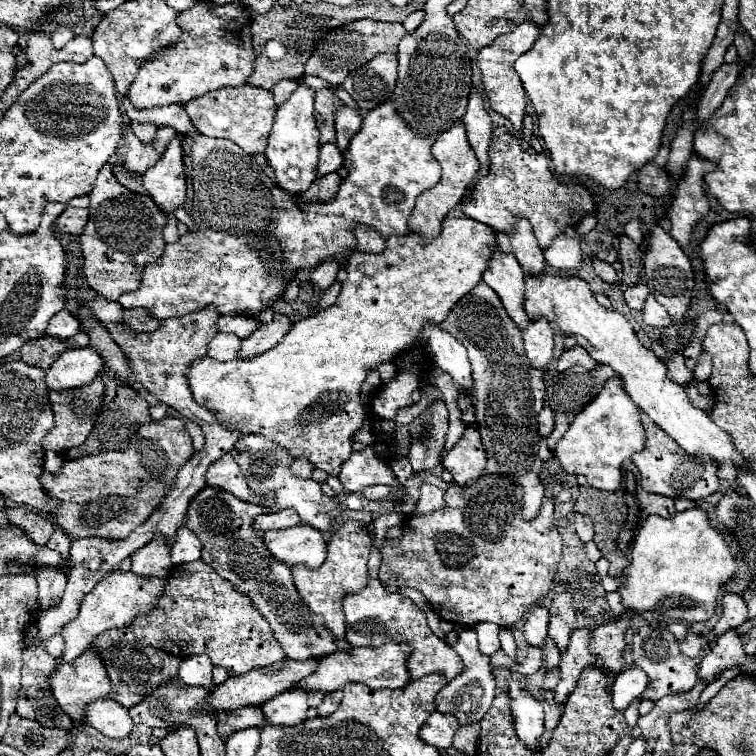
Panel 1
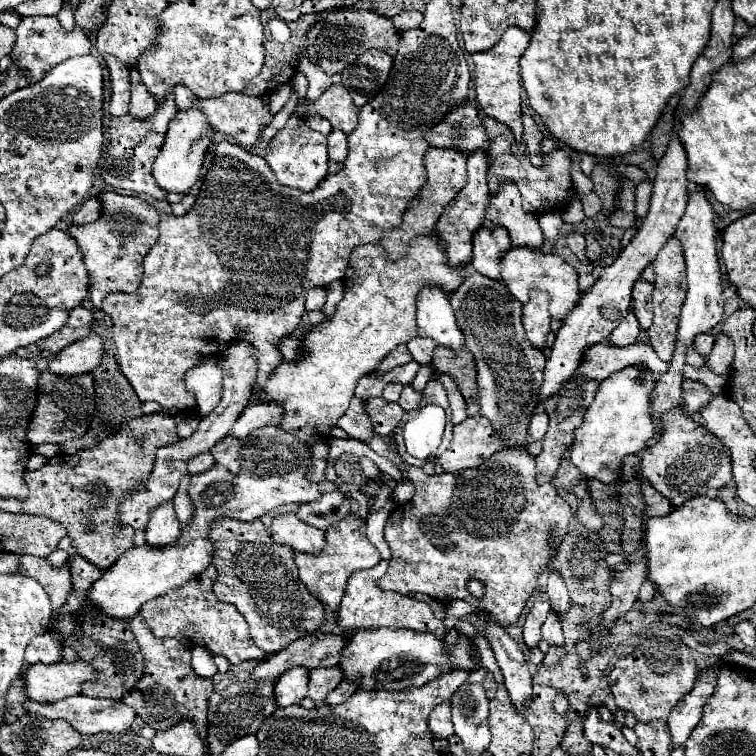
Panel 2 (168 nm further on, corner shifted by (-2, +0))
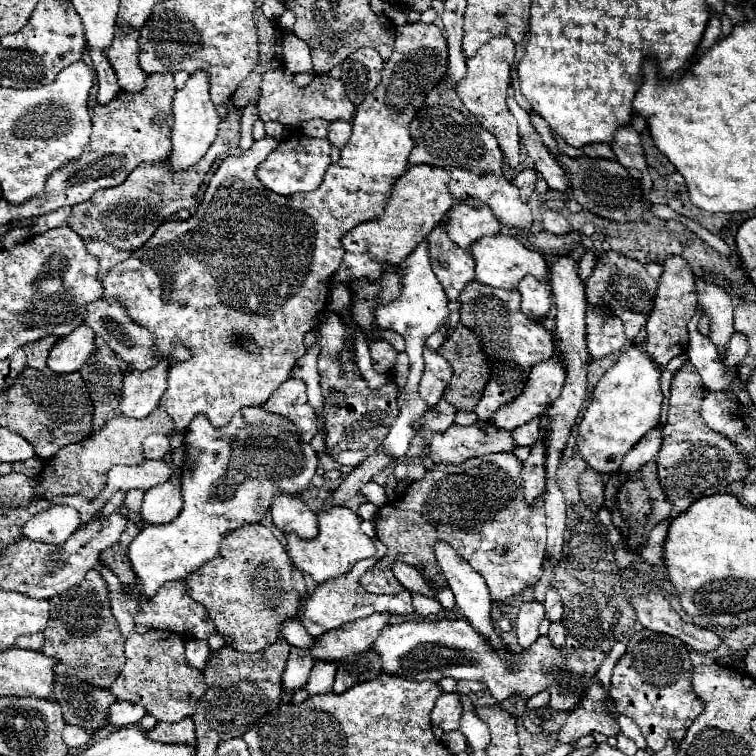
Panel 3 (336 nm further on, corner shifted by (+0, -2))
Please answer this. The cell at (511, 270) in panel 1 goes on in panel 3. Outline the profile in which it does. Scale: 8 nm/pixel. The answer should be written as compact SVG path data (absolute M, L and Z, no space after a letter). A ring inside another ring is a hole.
M476 198L468 200L456 200L454 206L446 214L446 234L452 242L456 242L460 248L470 252L472 242L476 242L480 236L492 236L500 232L500 222L494 218L490 206L480 202Z

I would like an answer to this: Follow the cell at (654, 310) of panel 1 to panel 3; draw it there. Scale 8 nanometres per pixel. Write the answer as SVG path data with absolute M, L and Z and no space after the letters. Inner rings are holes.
M608 250L604 254L598 254L594 272L586 280L586 300L590 302L590 306L610 308L622 320L628 340L634 340L636 334L648 322L648 316L654 306L656 288L658 288L658 282L646 272L644 264L640 264L638 260L630 260L628 256L618 254L614 250Z

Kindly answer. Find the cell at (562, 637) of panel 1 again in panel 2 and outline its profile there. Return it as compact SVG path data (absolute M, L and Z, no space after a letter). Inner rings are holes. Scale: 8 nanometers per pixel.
M550 572L550 578L548 578L548 586L546 586L546 594L548 594L548 602L552 606L552 610L564 618L568 608L570 608L570 598L568 598L568 590L560 578L558 572Z

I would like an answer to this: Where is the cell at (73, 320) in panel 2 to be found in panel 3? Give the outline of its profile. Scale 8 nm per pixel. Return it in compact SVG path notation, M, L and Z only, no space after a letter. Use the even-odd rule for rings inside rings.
M100 298L96 302L92 302L88 306L88 316L84 320L96 336L102 336L106 340L106 344L130 366L134 366L136 370L144 372L150 370L158 364L160 358L154 358L154 334L150 334L150 330L146 330L144 326L138 326L138 322L134 322L128 314L126 308L122 306L122 302L116 302L116 298Z

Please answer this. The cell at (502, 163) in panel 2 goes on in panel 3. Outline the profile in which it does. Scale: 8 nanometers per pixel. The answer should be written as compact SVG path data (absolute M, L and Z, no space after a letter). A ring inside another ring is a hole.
M522 170L514 180L512 180L514 186L518 186L520 190L520 196L524 202L528 202L530 194L534 192L534 184L536 184L536 172L534 170Z

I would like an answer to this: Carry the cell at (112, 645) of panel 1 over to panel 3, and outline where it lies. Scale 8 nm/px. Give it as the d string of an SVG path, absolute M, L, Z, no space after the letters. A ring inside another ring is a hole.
M98 568L90 570L86 578L75 587L76 592L60 596L60 604L64 608L50 608L50 622L44 630L44 644L40 652L56 660L56 674L70 674L76 678L84 678L84 682L98 688L110 688L126 662L126 640L118 630L116 618L112 616L106 584Z

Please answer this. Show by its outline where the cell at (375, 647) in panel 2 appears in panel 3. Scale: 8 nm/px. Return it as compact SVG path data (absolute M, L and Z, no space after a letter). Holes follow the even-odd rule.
M438 618L388 626L376 638L372 648L380 654L384 672L414 680L440 680L442 676L450 676L454 680L478 680L486 684L488 692L498 702L510 696L522 696L528 700L534 694L548 690L548 708L538 712L542 722L552 720L558 712L574 710L584 698L584 662L574 654L560 652L546 636L540 636L534 642L534 648L522 652L506 650L506 654L510 654L510 666L506 666L490 646L486 646L486 638L482 638L464 618Z

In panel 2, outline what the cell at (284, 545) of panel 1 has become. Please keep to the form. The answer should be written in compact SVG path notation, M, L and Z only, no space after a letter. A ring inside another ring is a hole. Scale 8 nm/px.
M294 514L276 516L270 526L270 536L276 544L286 544L294 552L318 556L324 550L324 532L298 520Z

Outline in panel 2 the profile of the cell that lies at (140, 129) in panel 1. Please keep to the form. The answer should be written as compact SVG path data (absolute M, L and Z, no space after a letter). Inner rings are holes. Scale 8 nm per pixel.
M130 70L130 82L132 82L132 100L130 100L130 114L140 118L140 120L148 120L148 116L152 116L152 112L156 112L158 104L156 100L150 96L150 92L144 88L138 70Z

